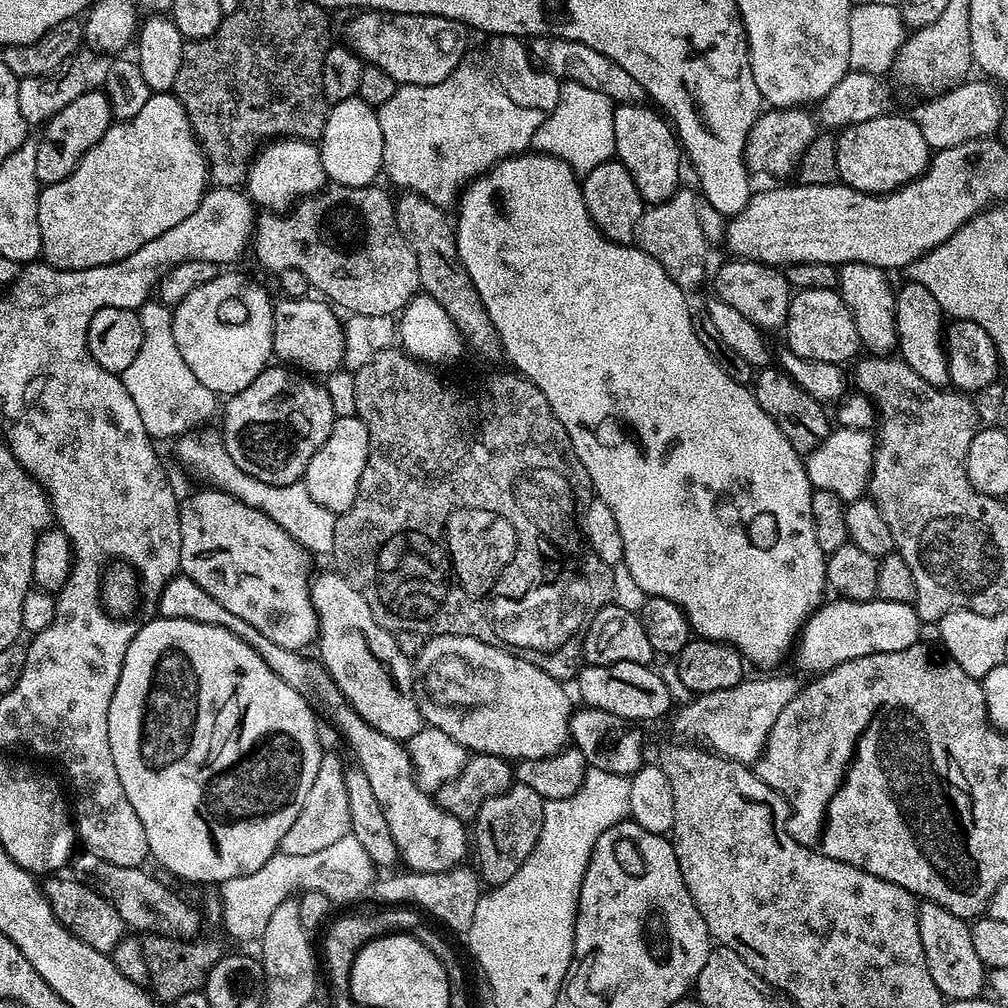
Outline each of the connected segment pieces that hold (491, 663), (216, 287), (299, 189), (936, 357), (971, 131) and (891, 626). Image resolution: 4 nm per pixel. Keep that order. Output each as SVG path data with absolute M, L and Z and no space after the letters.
M434 636L425 639L422 652L414 659L414 679L418 710L425 725L442 730L442 734L450 734L450 738L467 748L469 753L481 752L501 756L509 762L519 762L552 756L569 743L568 727L574 703L564 689L567 687L542 671L539 663L507 647L489 643L487 639L465 636Z
M236 270L221 271L206 286L198 286L198 290L190 290L180 304L175 305L172 314L174 342L178 342L178 351L186 366L190 366L194 378L206 386L206 390L215 392L217 397L227 398L246 390L258 374L269 367L272 354L272 309L274 300L260 284L255 284L248 276Z
M277 138L261 147L248 166L246 195L253 205L270 212L283 212L305 196L325 187L326 177L319 147L310 140Z
M904 282L895 289L896 293L896 348L899 359L905 360L921 378L926 378L939 388L949 383L948 353L944 350L946 314L940 308L938 298L926 290L926 286Z
M984 78L972 79L965 79L947 92L925 99L920 113L915 113L915 122L922 130L922 138L926 138L929 149L939 150L950 146L962 146L962 142L983 140L991 137L999 129L1006 112L999 94L996 93L997 85Z
M836 598L833 601L833 604L821 603L800 630L794 657L796 656L796 664L802 671L812 672L808 674L829 672L842 662L850 662L866 654L906 650L921 639L922 621L911 604L886 602L879 598L874 600Z

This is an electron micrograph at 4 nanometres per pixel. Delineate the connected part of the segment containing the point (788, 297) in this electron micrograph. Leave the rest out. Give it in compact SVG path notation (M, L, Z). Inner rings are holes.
M728 258L728 261L716 272L712 280L715 299L734 306L748 318L759 330L766 328L783 329L788 323L788 311L792 305L794 289L788 277L779 267L771 264L759 264L757 260Z

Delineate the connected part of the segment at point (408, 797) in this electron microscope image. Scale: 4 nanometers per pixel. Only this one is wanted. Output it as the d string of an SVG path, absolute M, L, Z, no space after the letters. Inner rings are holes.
M177 574L170 582L166 582L160 600L156 603L156 611L166 620L202 622L206 626L222 626L226 630L230 630L230 634L242 638L248 646L253 648L258 656L266 662L266 666L270 666L270 670L274 670L274 674L278 674L278 678L282 678L282 682L286 682L286 686L298 690L305 698L311 698L317 705L320 703L324 707L325 714L332 719L333 726L340 731L341 738L348 743L349 748L356 755L355 763L364 771L366 779L370 781L370 787L374 790L374 798L378 798L378 806L382 806L386 826L390 826L390 834L394 838L397 857L402 861L402 864L404 860L403 867L405 869L413 872L448 872L451 868L461 867L465 863L464 855L467 852L469 855L470 852L470 832L469 829L468 832L464 829L467 828L465 821L451 816L445 808L441 808L436 803L429 793L423 792L420 784L416 781L416 771L412 769L412 759L407 747L399 740L386 738L386 734L382 734L380 730L374 730L368 722L358 715L349 706L348 699L342 694L342 690L338 690L334 678L330 678L330 674L315 655L304 656L308 654L303 651L286 650L286 646L278 646L278 642L270 642L270 638L266 638L266 634L254 630L254 626L250 626L250 622L244 621L243 618L230 614L230 610L226 610L226 606L221 606L211 594L206 594L206 590L202 590L202 586L198 586L198 582L194 582L183 574Z

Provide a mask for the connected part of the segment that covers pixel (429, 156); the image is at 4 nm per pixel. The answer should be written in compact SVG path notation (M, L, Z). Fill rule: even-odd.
M488 36L485 44L481 48L473 47L464 56L464 61L450 74L450 78L446 78L442 82L438 82L434 86L410 86L409 84L397 87L394 98L390 98L390 102L386 102L378 109L378 115L382 128L382 139L384 141L382 147L382 164L383 175L388 175L390 183L396 187L396 190L407 190L416 192L422 198L426 198L430 202L438 205L442 209L447 209L448 204L455 205L458 197L476 177L493 168L498 162L508 160L511 156L519 156L532 148L532 139L538 130L538 126L542 126L542 122L546 122L546 118L560 104L560 86L561 81L555 76L551 76L548 72L541 70L534 63L530 48L521 37L518 36Z

